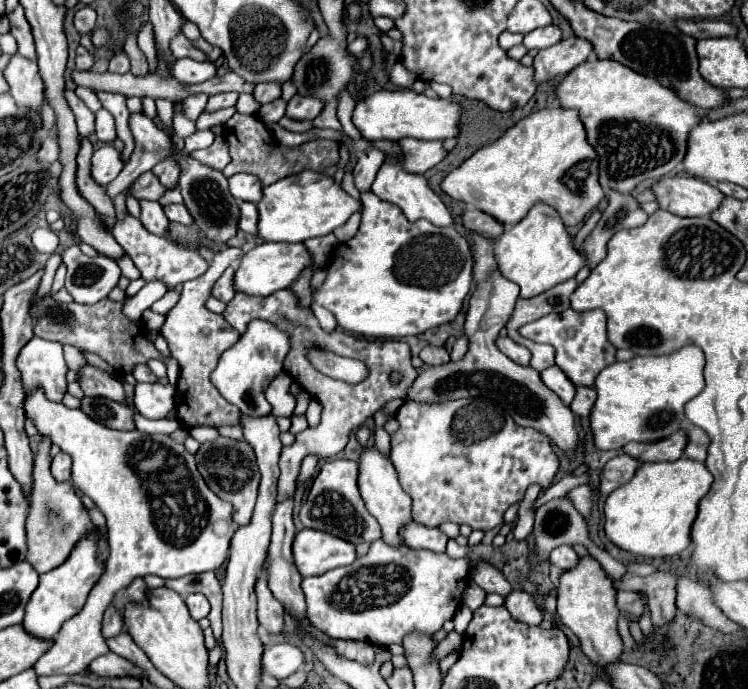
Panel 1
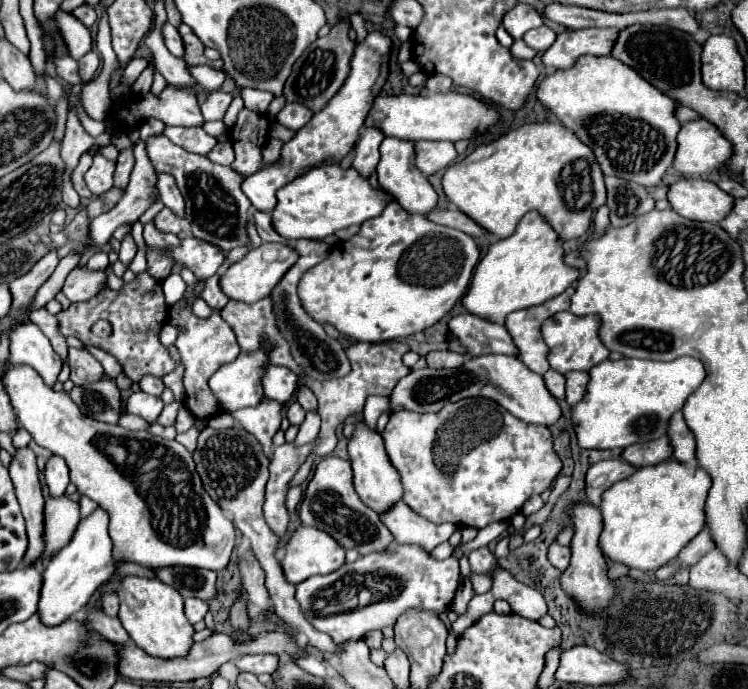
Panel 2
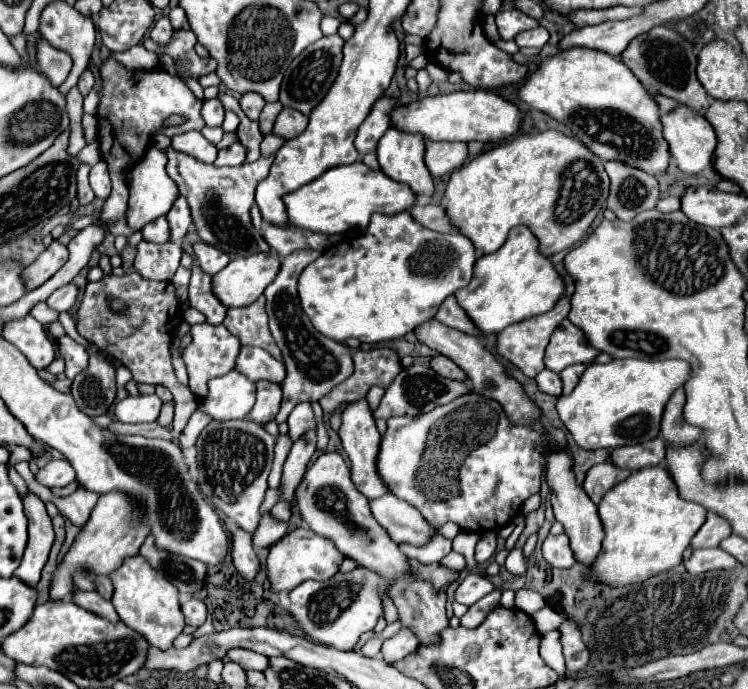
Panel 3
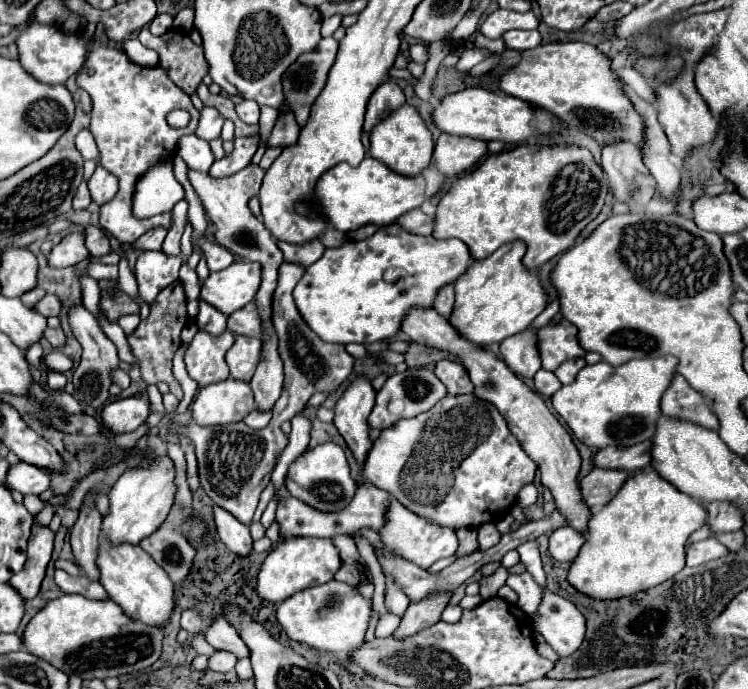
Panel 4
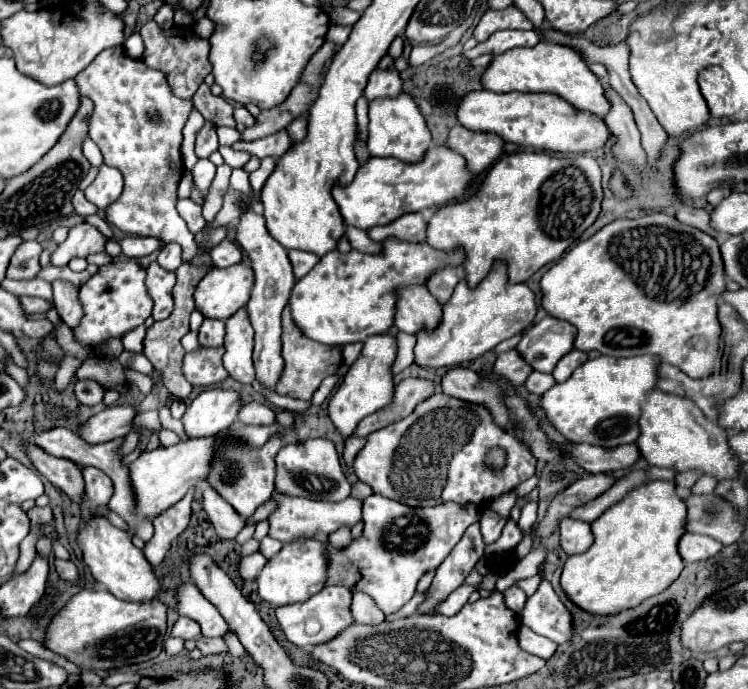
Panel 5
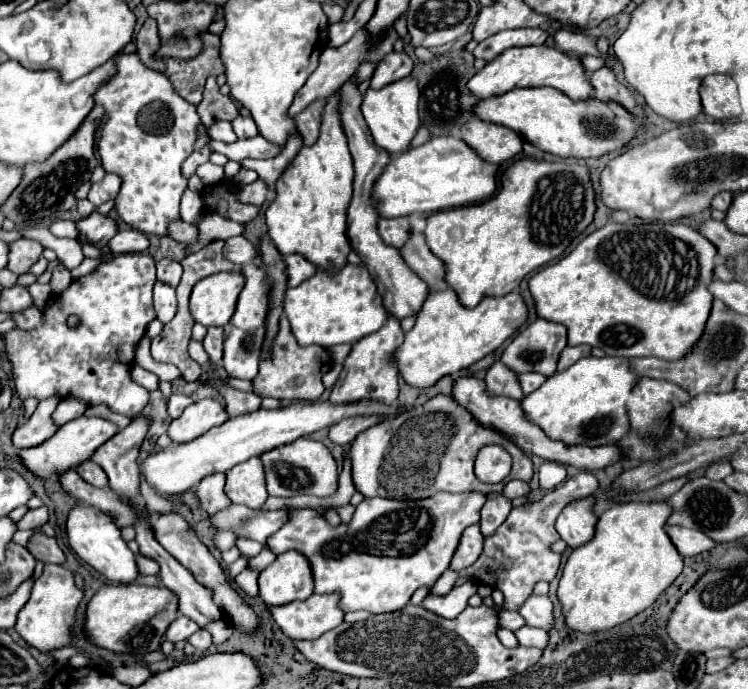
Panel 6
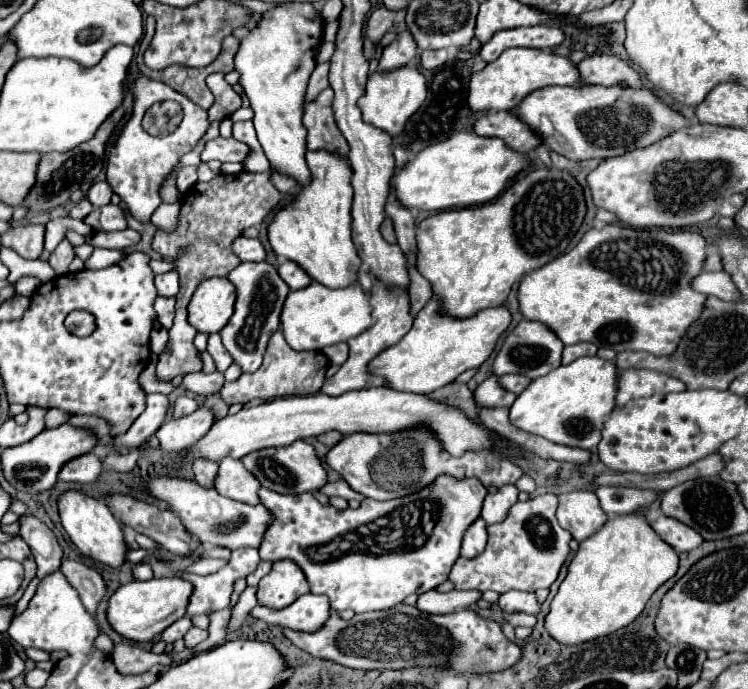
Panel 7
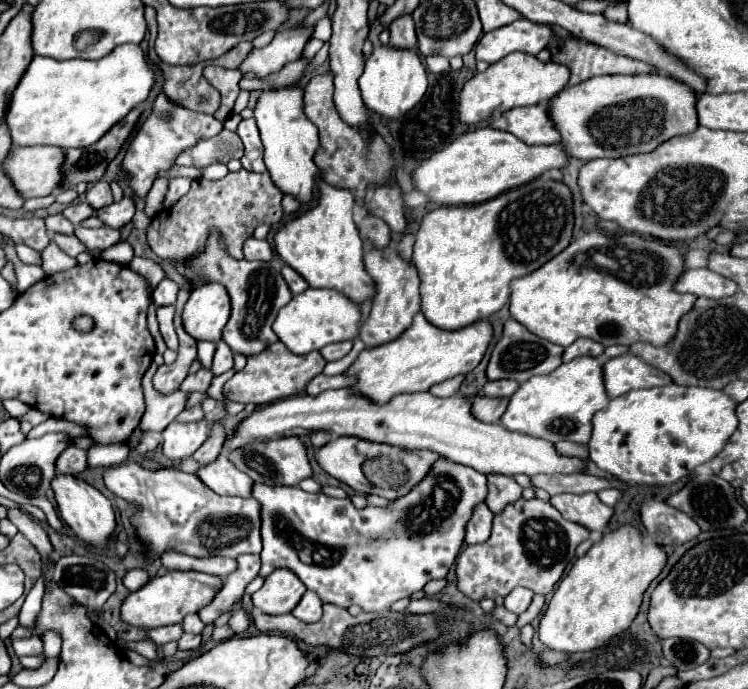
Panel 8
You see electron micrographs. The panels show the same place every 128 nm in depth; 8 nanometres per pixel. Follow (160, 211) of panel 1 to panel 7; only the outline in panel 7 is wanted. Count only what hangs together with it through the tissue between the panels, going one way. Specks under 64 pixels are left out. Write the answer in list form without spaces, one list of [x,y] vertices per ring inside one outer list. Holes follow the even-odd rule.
[[[158,296],[154,302],[154,310],[158,314],[158,322],[170,330],[172,320],[174,320],[174,298],[166,298],[166,296]]]

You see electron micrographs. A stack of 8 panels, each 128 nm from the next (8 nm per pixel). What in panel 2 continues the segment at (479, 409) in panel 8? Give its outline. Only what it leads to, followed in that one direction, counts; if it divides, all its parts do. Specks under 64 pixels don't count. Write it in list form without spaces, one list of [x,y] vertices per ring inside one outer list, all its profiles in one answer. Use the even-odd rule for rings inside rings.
[[[566,288],[562,294],[546,300],[544,304],[538,304],[534,308],[524,308],[516,310],[506,316],[506,330],[514,338],[518,350],[520,350],[520,360],[538,374],[548,372],[548,346],[540,338],[540,324],[562,310],[570,308],[570,296],[574,294],[574,288]]]

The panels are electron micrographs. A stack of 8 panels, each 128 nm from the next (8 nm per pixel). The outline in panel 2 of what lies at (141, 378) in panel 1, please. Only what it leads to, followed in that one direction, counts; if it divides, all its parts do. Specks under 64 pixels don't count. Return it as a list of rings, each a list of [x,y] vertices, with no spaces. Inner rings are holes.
[[[142,376],[142,380],[138,382],[140,384],[140,388],[146,392],[146,394],[154,394],[154,396],[160,396],[162,394],[162,390],[164,390],[164,384],[162,384],[162,380],[160,378],[156,378],[156,376]]]

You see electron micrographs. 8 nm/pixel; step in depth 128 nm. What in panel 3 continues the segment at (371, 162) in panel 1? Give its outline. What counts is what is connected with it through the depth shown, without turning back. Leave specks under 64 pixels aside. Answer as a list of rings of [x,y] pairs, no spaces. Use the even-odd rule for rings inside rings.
[[[380,98],[372,112],[368,114],[368,118],[364,120],[364,124],[358,128],[358,136],[356,136],[356,150],[362,156],[370,154],[370,152],[376,152],[376,144],[378,140],[382,138],[382,134],[390,128],[390,120],[388,120],[388,112],[396,106],[398,102],[392,100],[392,98]]]

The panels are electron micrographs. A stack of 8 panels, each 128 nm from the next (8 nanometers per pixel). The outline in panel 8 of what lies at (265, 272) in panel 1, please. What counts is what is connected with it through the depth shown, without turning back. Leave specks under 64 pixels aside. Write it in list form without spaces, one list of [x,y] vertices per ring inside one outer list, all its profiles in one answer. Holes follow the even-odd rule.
[[[218,282],[202,284],[192,290],[184,312],[184,328],[196,340],[216,342],[230,318],[230,296]]]

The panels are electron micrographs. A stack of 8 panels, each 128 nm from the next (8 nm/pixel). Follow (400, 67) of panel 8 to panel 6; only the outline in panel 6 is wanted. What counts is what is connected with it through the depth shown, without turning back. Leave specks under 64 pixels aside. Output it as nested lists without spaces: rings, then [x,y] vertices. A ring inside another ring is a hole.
[[[402,78],[398,82],[392,82],[380,90],[368,90],[362,102],[362,114],[366,118],[366,124],[372,132],[372,138],[376,146],[390,154],[398,154],[410,148],[410,142],[414,140],[418,128],[420,128],[420,116],[418,116],[418,98],[420,90],[414,78]]]

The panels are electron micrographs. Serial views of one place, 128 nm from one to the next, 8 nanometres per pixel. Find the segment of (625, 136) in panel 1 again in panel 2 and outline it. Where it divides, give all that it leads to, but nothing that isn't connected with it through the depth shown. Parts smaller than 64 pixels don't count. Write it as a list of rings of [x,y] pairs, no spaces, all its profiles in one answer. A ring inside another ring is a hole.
[[[580,56],[568,70],[556,70],[550,74],[536,92],[538,100],[556,112],[558,120],[564,122],[586,146],[592,144],[592,152],[606,176],[618,176],[640,186],[656,186],[666,170],[670,168],[676,154],[676,136],[682,128],[676,118],[678,102],[668,94],[658,92],[656,86],[648,84],[640,74],[612,56]]]

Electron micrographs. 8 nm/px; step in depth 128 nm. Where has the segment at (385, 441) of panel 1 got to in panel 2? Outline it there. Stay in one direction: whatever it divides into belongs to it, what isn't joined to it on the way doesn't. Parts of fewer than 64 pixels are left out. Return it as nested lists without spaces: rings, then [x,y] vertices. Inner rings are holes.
[[[370,396],[366,400],[366,406],[364,406],[364,422],[368,424],[370,430],[376,430],[376,420],[382,416],[382,414],[390,414],[390,400],[384,398],[384,396]]]

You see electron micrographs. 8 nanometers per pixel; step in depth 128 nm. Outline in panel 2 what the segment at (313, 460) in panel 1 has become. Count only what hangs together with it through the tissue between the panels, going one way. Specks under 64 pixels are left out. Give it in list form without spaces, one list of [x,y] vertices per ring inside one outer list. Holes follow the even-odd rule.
[[[300,484],[298,486],[292,486],[290,492],[288,492],[288,496],[286,496],[286,508],[290,512],[294,512],[296,506],[298,506],[298,502],[300,502],[300,498],[302,498],[302,486]]]

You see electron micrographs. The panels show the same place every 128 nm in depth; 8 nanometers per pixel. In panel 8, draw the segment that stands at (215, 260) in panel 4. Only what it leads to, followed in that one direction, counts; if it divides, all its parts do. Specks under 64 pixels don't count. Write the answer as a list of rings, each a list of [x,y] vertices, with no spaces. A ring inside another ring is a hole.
[[[248,238],[244,242],[244,258],[246,260],[270,260],[272,258],[272,248],[266,240]]]

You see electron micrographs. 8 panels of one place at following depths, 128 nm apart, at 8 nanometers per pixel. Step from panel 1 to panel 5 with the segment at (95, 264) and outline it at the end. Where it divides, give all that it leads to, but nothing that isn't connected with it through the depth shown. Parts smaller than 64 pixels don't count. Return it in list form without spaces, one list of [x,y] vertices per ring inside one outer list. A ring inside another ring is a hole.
[[[20,298],[20,302],[24,304],[24,310],[30,314],[30,316],[42,316],[46,314],[50,308],[52,308],[52,302],[44,300],[44,298]]]

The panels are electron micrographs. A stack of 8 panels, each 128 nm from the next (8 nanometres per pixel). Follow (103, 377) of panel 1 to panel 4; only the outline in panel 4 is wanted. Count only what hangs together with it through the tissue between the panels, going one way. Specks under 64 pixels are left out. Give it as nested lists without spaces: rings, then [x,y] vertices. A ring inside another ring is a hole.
[[[46,328],[44,338],[52,344],[52,346],[66,346],[66,334],[62,328]]]

